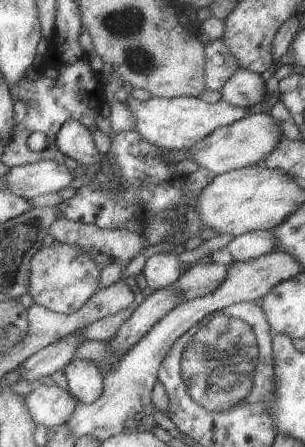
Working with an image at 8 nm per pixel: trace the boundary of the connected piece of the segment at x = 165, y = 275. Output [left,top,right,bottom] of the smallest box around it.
[144,254,183,290]

